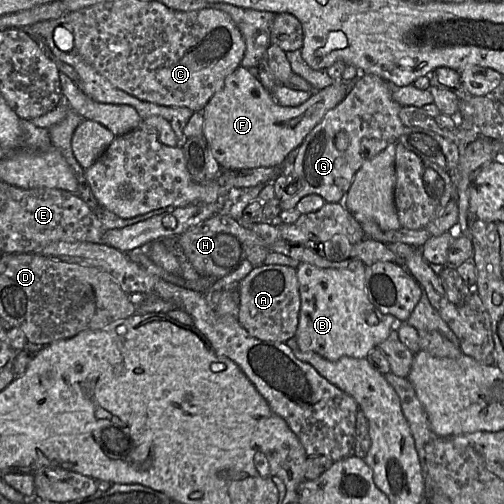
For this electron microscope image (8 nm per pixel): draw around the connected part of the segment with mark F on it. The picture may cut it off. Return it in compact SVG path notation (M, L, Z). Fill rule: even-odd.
M239 66L204 107L203 136L222 170L280 166L324 115L344 99L349 87L343 80L334 81L321 90L315 90L299 106L281 106L256 75Z

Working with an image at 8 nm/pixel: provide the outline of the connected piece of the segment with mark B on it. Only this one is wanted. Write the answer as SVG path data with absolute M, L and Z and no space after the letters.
M352 260L346 267L321 268L310 263L300 262L296 268L300 310L294 338L302 352L315 352L327 360L335 361L342 357L366 358L378 347L400 323L392 315L381 313L369 300L365 286L366 266L360 260Z

